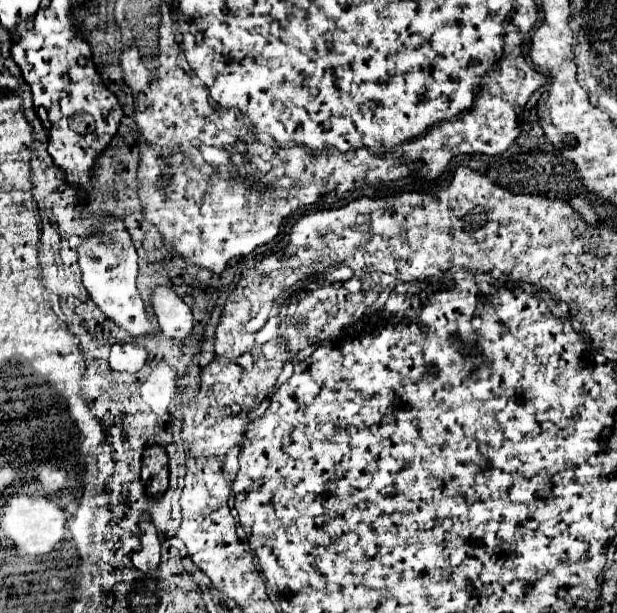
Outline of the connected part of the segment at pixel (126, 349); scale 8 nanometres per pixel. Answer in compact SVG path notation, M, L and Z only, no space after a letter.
M116 343L110 349L110 369L112 371L126 371L126 373L138 373L146 363L146 349L136 345L122 345Z

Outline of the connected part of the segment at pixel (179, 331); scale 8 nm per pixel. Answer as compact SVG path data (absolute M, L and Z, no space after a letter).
M156 287L152 293L152 305L158 325L166 337L180 341L190 337L194 329L192 311L170 287Z

